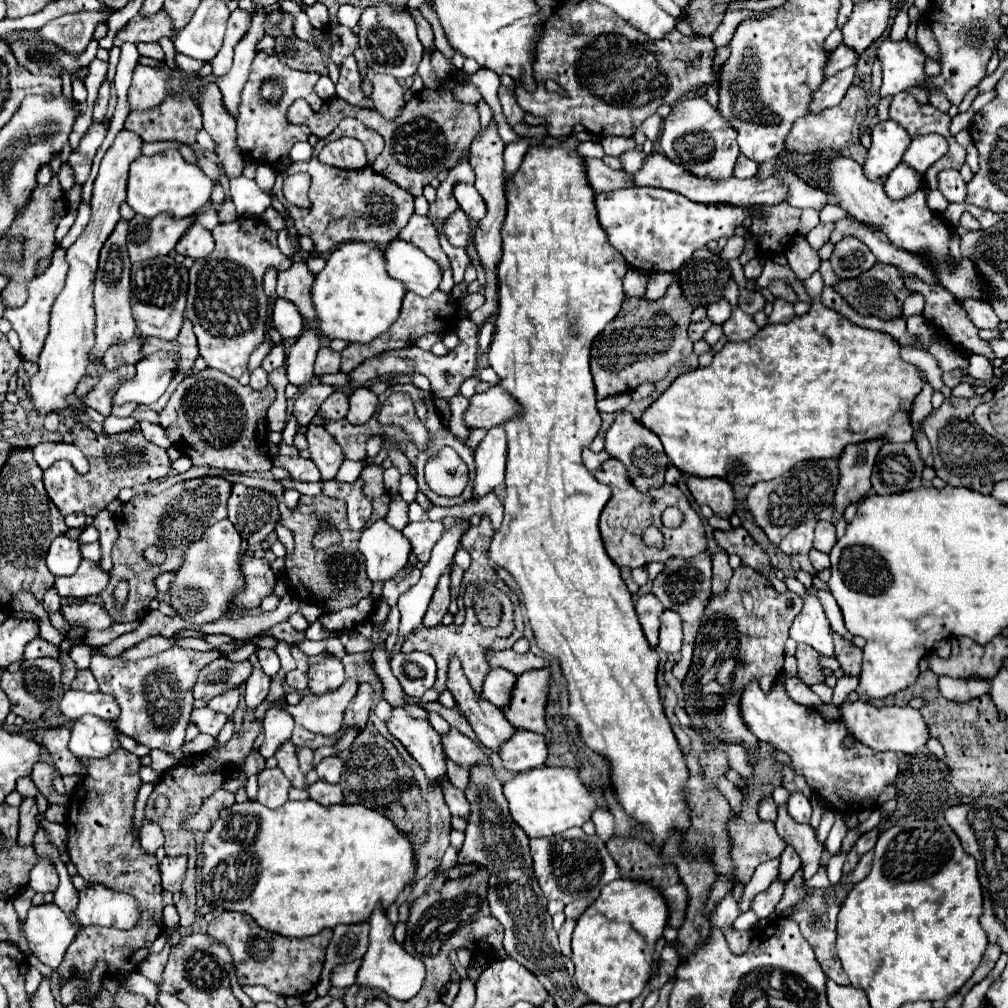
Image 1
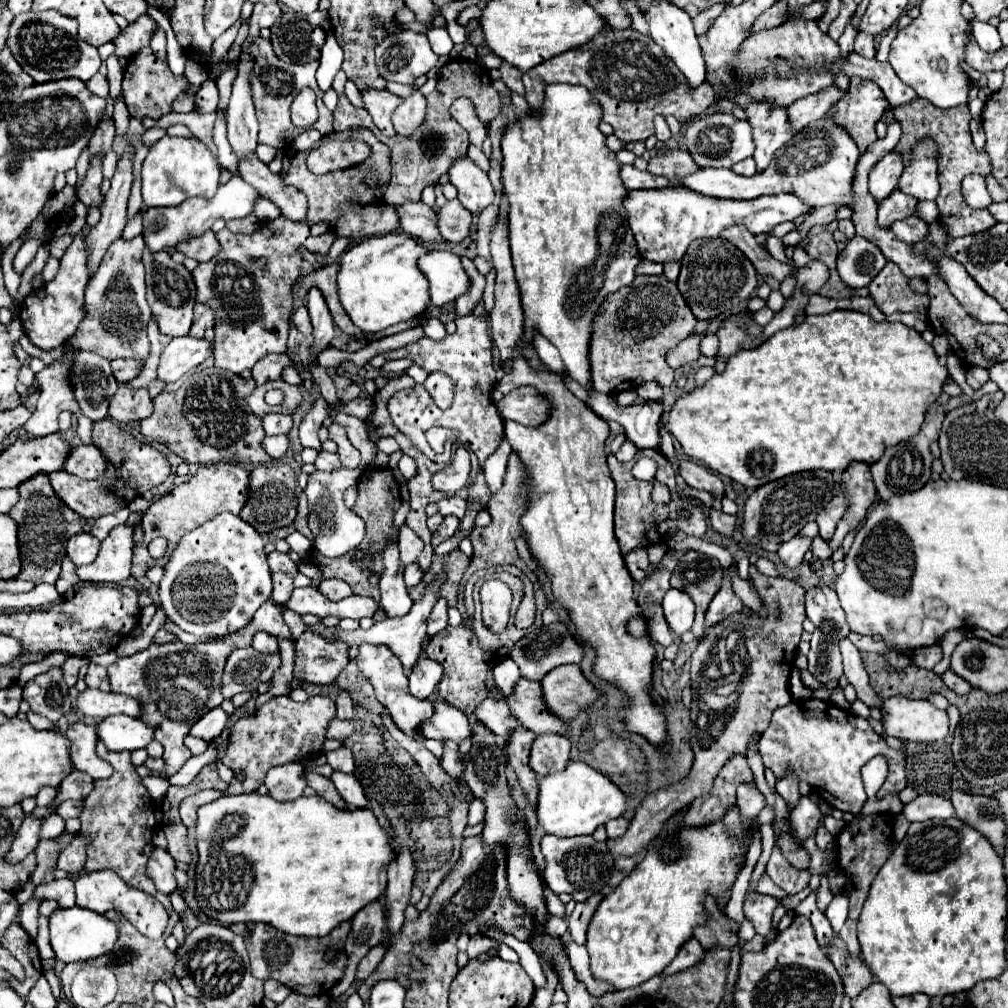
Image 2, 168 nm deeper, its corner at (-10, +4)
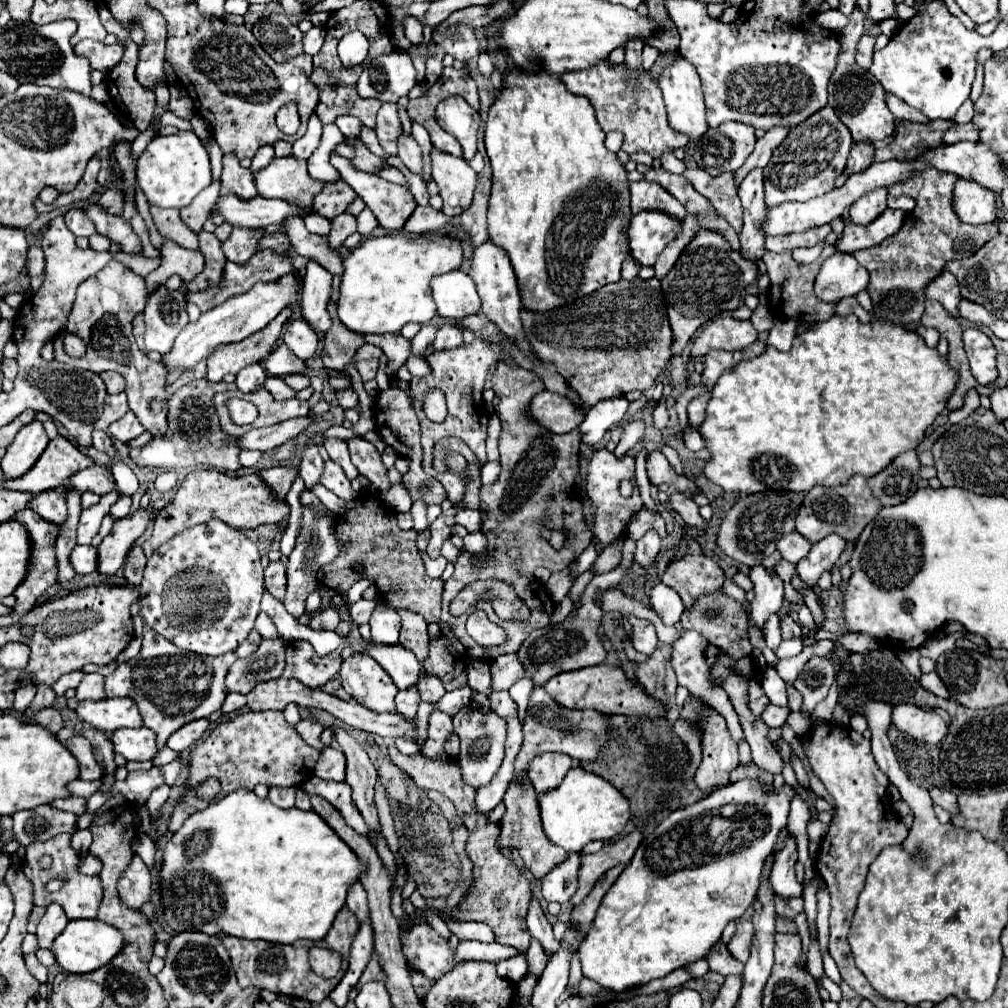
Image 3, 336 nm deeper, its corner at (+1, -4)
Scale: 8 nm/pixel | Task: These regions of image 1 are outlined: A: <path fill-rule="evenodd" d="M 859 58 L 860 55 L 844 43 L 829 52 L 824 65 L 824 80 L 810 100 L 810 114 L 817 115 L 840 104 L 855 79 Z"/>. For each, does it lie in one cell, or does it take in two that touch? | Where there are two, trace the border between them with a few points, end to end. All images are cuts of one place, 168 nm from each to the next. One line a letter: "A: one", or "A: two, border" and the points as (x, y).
A: two, border (856, 65), (850, 65), (825, 77)

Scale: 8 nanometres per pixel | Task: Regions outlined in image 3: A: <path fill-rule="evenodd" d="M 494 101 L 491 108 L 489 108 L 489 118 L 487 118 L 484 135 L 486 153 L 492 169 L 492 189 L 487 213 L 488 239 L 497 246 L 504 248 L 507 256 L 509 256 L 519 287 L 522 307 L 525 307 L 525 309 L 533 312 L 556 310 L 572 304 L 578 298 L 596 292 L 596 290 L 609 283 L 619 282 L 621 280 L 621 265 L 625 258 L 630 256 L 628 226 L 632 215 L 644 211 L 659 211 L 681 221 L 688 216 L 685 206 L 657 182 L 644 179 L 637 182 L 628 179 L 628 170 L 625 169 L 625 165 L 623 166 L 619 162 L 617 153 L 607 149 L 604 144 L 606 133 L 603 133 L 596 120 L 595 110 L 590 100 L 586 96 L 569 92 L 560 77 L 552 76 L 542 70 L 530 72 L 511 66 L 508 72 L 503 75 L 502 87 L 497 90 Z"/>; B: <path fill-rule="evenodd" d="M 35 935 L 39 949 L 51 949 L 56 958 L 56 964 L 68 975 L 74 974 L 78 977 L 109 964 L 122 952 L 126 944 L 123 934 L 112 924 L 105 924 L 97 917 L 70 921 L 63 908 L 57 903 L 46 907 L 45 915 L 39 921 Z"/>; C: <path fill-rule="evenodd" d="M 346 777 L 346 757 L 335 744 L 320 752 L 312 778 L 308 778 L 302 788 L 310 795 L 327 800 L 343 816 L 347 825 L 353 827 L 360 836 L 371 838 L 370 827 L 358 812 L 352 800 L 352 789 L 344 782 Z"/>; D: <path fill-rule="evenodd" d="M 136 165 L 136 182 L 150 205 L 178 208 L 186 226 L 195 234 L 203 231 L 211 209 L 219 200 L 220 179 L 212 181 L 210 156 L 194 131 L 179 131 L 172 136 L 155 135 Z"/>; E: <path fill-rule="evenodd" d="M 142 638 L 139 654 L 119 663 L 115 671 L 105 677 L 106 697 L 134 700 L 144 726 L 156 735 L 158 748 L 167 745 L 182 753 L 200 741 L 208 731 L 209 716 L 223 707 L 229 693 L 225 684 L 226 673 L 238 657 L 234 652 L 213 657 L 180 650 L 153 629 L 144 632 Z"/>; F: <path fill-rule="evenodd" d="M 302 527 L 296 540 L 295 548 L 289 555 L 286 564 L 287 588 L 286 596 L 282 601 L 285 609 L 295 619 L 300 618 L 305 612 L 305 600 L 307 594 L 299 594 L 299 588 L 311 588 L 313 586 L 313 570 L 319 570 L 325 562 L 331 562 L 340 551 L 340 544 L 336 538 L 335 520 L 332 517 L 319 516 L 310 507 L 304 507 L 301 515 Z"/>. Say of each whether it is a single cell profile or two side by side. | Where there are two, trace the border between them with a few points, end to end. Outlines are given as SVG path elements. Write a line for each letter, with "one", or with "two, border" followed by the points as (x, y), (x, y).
A: two, border (630, 181), (629, 207), (632, 214)
B: two, border (70, 921), (52, 941), (51, 948)
C: two, border (313, 775), (317, 775), (322, 779), (343, 781)
D: two, border (212, 183), (209, 183), (190, 203), (179, 208)
E: two, border (207, 719), (200, 717), (184, 723), (166, 740), (166, 744)
F: one

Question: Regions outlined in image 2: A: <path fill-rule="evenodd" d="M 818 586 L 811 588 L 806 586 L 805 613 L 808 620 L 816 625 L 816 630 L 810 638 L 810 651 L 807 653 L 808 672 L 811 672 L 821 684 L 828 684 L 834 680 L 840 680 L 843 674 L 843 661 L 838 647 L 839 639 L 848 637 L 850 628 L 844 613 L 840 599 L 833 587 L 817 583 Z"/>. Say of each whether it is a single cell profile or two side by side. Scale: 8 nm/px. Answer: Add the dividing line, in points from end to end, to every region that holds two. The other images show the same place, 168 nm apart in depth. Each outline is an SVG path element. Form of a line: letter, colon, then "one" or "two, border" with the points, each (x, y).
A: one

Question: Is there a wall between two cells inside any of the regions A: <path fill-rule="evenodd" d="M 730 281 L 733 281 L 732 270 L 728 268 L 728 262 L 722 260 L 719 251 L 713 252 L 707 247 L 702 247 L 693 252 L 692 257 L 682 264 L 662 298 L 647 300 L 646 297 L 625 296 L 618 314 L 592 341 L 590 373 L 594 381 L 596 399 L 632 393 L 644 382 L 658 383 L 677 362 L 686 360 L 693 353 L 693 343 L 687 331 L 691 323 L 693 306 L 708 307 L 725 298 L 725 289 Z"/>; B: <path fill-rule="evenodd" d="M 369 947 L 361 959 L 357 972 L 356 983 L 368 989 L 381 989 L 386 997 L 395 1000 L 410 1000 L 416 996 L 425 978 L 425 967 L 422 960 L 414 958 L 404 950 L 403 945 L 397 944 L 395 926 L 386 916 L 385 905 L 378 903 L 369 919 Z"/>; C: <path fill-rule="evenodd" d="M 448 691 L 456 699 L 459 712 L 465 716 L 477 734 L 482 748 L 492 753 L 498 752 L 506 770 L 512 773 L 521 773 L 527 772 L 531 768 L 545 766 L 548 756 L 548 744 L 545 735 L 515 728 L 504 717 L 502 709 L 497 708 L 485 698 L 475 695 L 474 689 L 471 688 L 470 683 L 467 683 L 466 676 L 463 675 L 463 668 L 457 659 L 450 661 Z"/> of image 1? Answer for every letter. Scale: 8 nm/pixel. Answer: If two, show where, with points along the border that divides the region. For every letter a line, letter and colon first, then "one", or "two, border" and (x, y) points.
A: two, border (676, 273), (682, 297), (692, 307)
B: one
C: two, border (517, 729), (500, 747), (500, 752)

